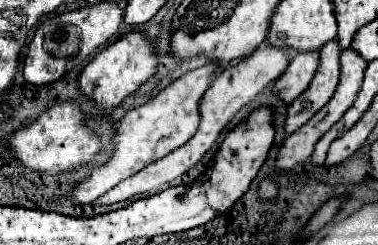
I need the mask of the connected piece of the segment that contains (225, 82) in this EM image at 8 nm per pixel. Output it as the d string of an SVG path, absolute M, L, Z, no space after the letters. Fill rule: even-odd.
M261 45L259 49L255 49L249 57L241 59L241 63L235 63L233 67L227 67L223 73L219 73L211 87L205 91L201 103L199 103L199 113L201 113L201 123L197 133L177 151L169 153L167 157L151 163L149 167L145 167L143 171L135 173L133 177L121 181L117 187L113 187L111 191L107 191L105 195L101 195L99 199L95 199L93 205L111 205L111 203L119 203L119 201L127 201L135 195L141 193L151 193L157 187L185 175L193 165L197 165L203 155L213 147L213 143L219 139L219 135L225 131L225 127L229 125L229 121L235 117L235 113L247 105L249 101L253 101L257 97L259 91L263 91L265 87L271 85L271 81L275 81L289 65L289 51L285 47L271 47L271 45Z

